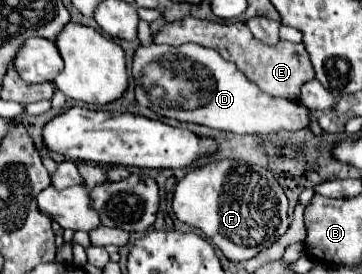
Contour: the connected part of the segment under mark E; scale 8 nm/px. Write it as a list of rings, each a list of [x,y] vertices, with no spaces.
[[[181,18],[175,22],[165,22],[165,26],[159,28],[159,32],[153,36],[155,44],[171,44],[181,46],[187,42],[213,48],[223,58],[235,62],[239,70],[255,82],[263,92],[271,96],[281,96],[287,100],[299,100],[301,84],[313,78],[313,66],[309,62],[309,54],[305,54],[303,44],[293,44],[287,40],[279,40],[275,46],[267,46],[261,40],[257,40],[245,22],[233,22],[233,24],[217,24],[209,20],[197,20],[197,18]]]

